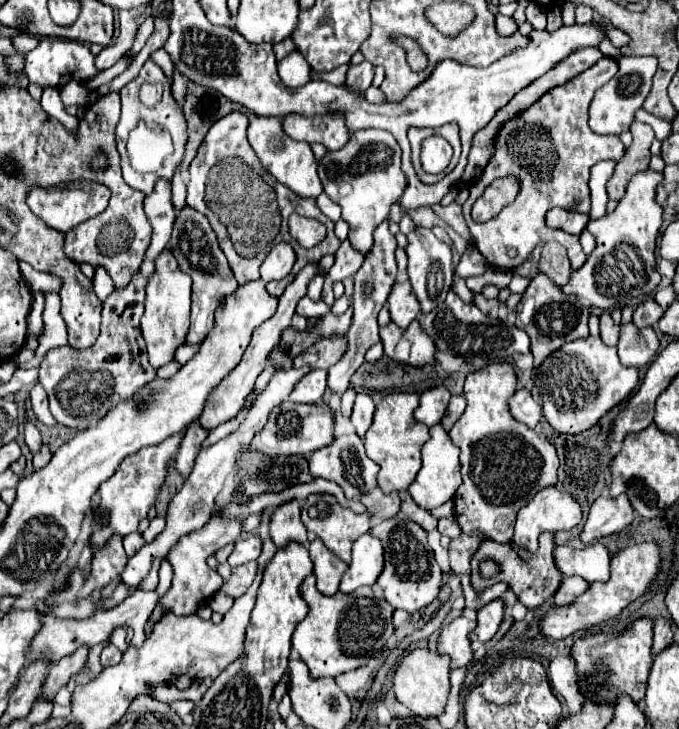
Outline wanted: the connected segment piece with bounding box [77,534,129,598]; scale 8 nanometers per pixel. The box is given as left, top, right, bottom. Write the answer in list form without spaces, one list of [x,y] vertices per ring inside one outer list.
[[[111,536],[103,548],[93,550],[93,570],[89,580],[79,590],[77,598],[87,598],[93,590],[101,590],[105,584],[109,584],[115,576],[119,576],[127,564],[127,554],[123,552],[121,536]]]

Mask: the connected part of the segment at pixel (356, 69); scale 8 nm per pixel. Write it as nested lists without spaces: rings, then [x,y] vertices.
[[[363,60],[357,66],[349,66],[347,70],[347,86],[355,88],[355,90],[367,90],[371,86],[373,80],[373,64]]]

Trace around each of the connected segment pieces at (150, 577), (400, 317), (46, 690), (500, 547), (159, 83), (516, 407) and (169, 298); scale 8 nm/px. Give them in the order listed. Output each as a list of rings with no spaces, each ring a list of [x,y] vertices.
[[[159,558],[153,560],[149,574],[147,574],[147,576],[141,580],[141,584],[139,584],[141,590],[155,590],[155,586],[157,586],[157,570],[159,570],[159,564],[161,564]]]
[[[403,282],[403,284],[395,284],[391,294],[389,294],[389,312],[391,312],[391,318],[395,316],[395,324],[399,328],[407,328],[421,312],[419,308],[419,302],[411,290],[411,284],[409,282]]]
[[[81,648],[81,652],[75,652],[73,656],[65,656],[65,660],[59,660],[57,664],[53,664],[53,668],[45,678],[41,696],[45,700],[53,700],[55,694],[69,682],[69,678],[81,672],[81,668],[85,666],[85,660],[87,660],[87,648]]]
[[[545,532],[539,536],[539,548],[537,552],[525,552],[523,548],[517,548],[517,544],[509,542],[509,544],[497,544],[495,540],[485,540],[485,544],[481,544],[481,548],[477,550],[477,556],[473,556],[473,564],[471,564],[471,580],[473,580],[473,588],[477,588],[477,592],[481,592],[481,588],[487,588],[493,584],[493,578],[485,578],[479,572],[479,564],[485,558],[491,558],[497,566],[499,566],[499,574],[495,576],[495,580],[507,582],[509,588],[517,594],[517,598],[527,606],[527,608],[535,608],[539,604],[543,604],[547,598],[553,596],[553,592],[557,592],[557,584],[561,584],[561,574],[557,572],[557,566],[553,564],[553,534]]]
[[[149,58],[143,70],[139,72],[139,76],[121,90],[121,120],[117,124],[117,150],[121,154],[121,168],[125,182],[131,188],[149,194],[153,190],[155,180],[159,180],[161,176],[165,176],[167,180],[173,178],[177,164],[181,164],[183,160],[185,144],[187,144],[187,132],[185,132],[185,116],[181,112],[181,106],[171,96],[171,84],[163,74],[163,70]]]
[[[521,388],[509,398],[509,412],[517,422],[527,424],[529,428],[535,428],[541,420],[541,406],[533,400],[531,392]]]
[[[165,248],[155,258],[155,272],[147,280],[145,312],[141,316],[141,330],[147,342],[147,354],[153,368],[161,368],[165,362],[171,362],[175,348],[185,342],[189,312],[191,312],[191,278],[179,268],[179,262],[173,256],[173,252]]]

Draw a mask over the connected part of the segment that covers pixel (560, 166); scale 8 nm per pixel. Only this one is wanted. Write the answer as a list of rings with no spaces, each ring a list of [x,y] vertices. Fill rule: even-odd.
[[[603,58],[601,62],[593,64],[589,70],[581,72],[579,76],[571,78],[567,84],[557,86],[549,92],[545,92],[535,104],[525,108],[519,116],[503,122],[495,136],[495,154],[487,162],[481,178],[469,188],[471,196],[463,204],[463,214],[473,238],[475,248],[485,256],[489,266],[497,268],[507,268],[513,270],[517,268],[529,252],[537,246],[537,242],[549,242],[557,240],[567,248],[569,261],[572,270],[577,270],[583,266],[587,256],[583,254],[579,238],[573,234],[567,234],[563,230],[551,230],[545,224],[545,214],[559,206],[565,210],[575,210],[575,212],[589,212],[589,170],[593,164],[601,160],[615,160],[625,154],[625,146],[621,144],[619,138],[601,138],[591,132],[587,120],[589,120],[589,104],[593,100],[593,94],[597,88],[601,88],[605,82],[615,76],[615,62],[611,58]],[[513,176],[521,182],[521,192],[517,198],[505,206],[495,218],[479,224],[471,218],[471,208],[475,200],[485,192],[485,188],[497,180]],[[515,248],[517,256],[509,258],[507,250]]]

